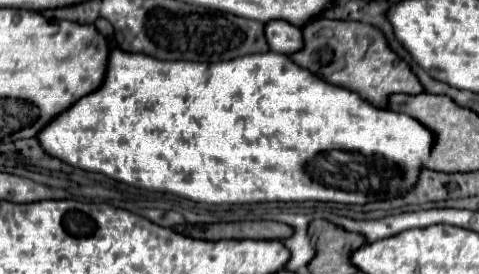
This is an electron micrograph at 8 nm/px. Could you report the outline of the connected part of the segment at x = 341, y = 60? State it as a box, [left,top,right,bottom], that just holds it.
[290,19,424,107]

